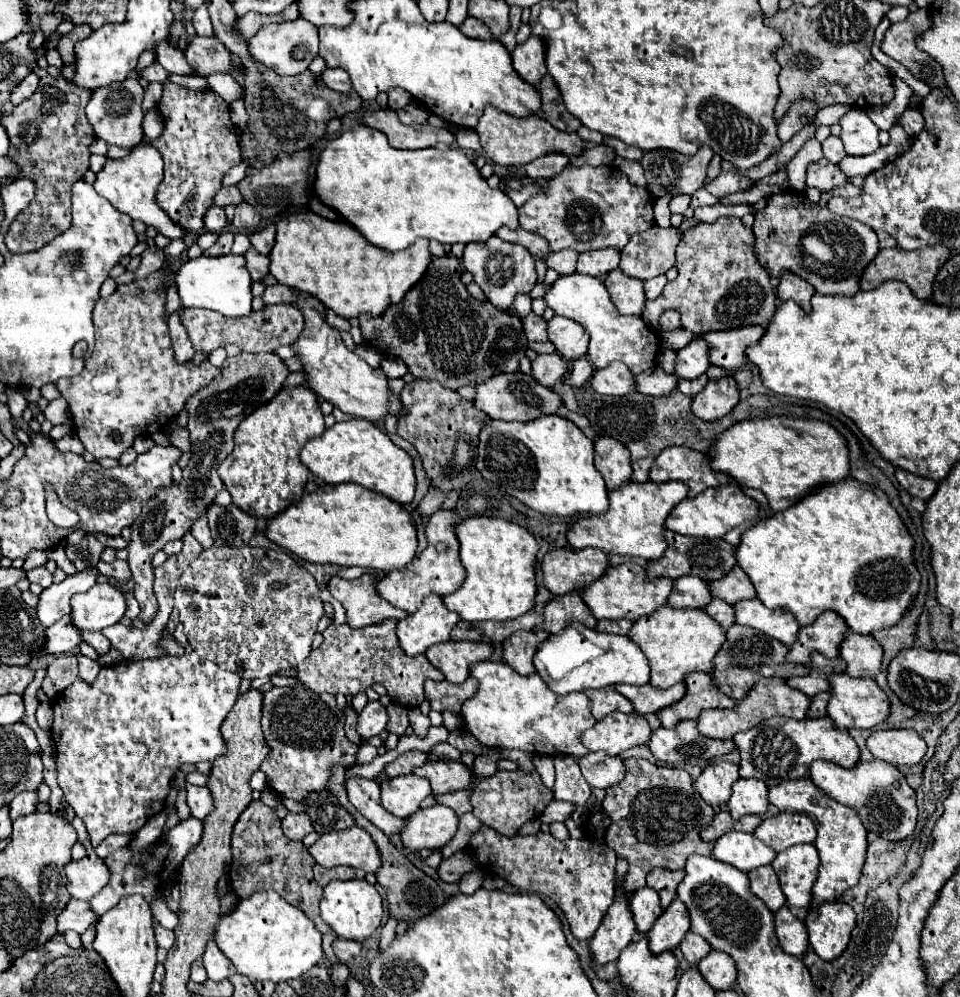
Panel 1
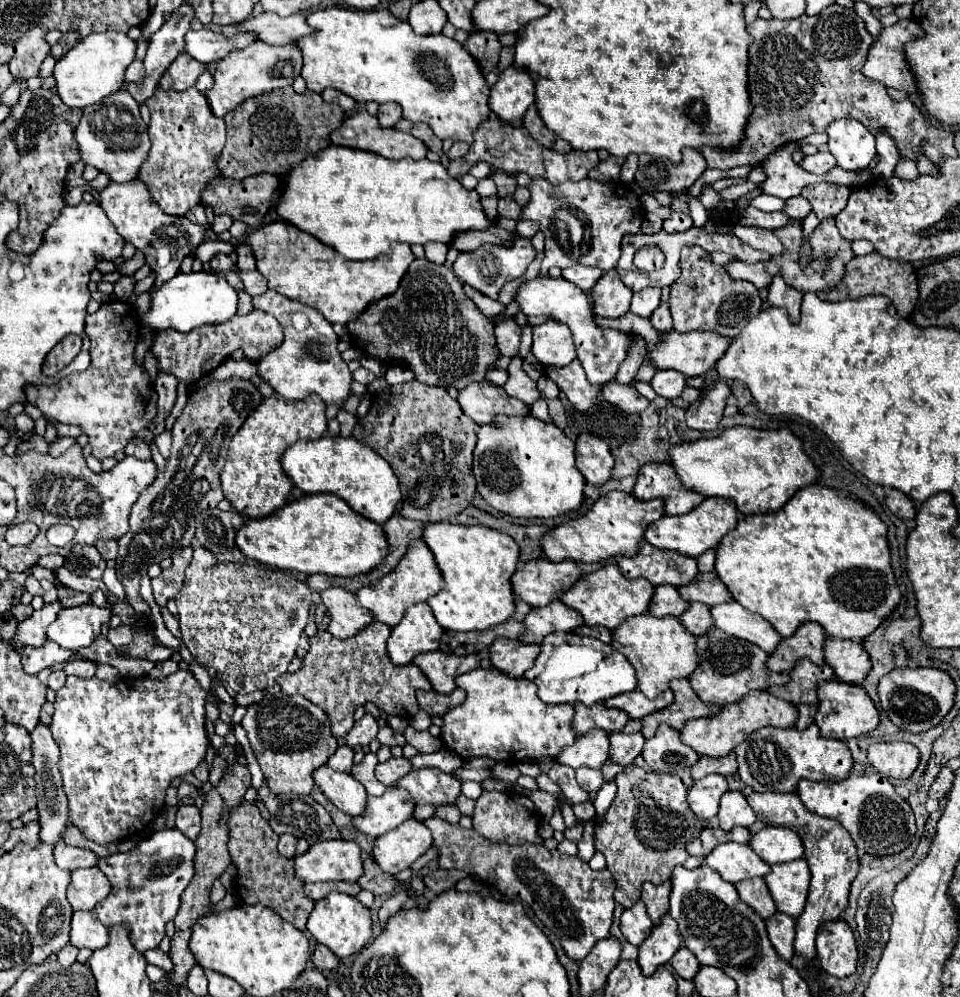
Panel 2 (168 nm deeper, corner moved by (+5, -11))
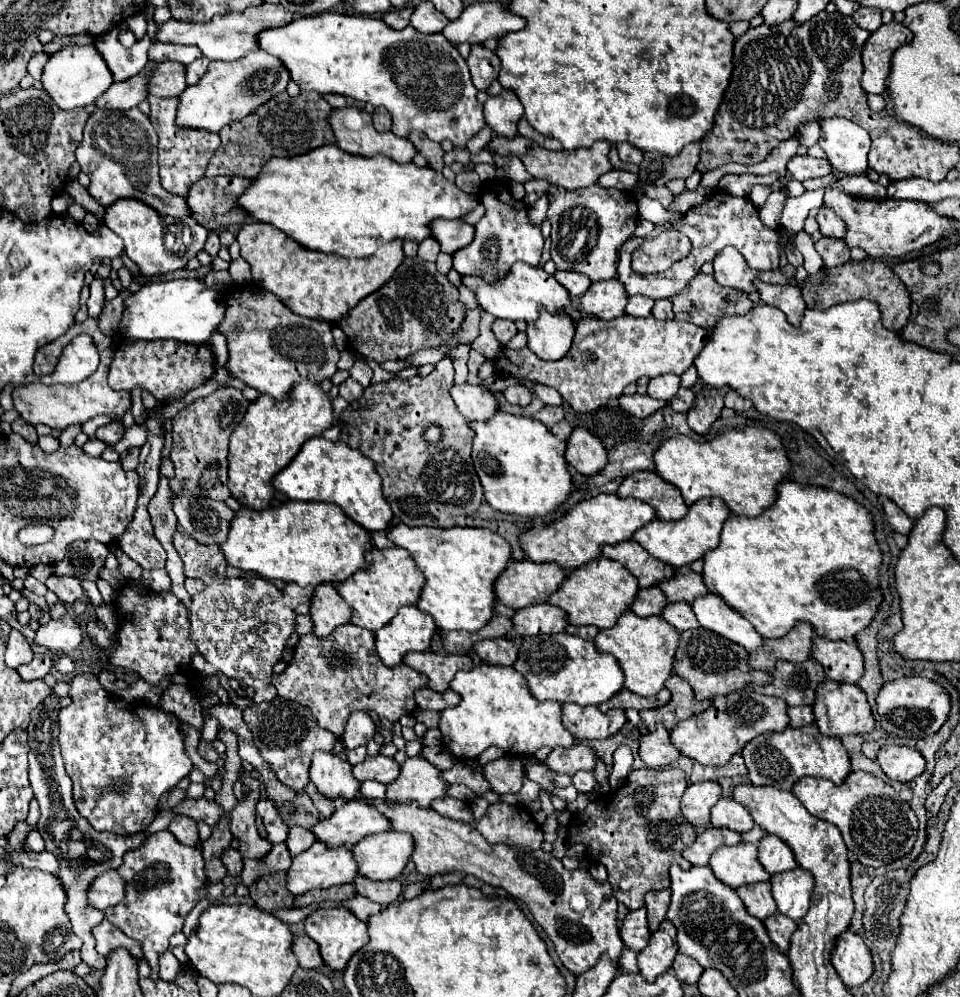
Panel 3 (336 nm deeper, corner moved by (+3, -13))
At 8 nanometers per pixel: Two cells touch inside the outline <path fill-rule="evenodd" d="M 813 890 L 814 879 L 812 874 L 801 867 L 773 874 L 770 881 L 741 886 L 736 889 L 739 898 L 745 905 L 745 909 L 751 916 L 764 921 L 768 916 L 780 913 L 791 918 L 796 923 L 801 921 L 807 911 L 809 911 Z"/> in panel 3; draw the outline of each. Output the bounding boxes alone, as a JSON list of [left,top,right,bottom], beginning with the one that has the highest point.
[[770,867,814,923],[736,881,778,921]]

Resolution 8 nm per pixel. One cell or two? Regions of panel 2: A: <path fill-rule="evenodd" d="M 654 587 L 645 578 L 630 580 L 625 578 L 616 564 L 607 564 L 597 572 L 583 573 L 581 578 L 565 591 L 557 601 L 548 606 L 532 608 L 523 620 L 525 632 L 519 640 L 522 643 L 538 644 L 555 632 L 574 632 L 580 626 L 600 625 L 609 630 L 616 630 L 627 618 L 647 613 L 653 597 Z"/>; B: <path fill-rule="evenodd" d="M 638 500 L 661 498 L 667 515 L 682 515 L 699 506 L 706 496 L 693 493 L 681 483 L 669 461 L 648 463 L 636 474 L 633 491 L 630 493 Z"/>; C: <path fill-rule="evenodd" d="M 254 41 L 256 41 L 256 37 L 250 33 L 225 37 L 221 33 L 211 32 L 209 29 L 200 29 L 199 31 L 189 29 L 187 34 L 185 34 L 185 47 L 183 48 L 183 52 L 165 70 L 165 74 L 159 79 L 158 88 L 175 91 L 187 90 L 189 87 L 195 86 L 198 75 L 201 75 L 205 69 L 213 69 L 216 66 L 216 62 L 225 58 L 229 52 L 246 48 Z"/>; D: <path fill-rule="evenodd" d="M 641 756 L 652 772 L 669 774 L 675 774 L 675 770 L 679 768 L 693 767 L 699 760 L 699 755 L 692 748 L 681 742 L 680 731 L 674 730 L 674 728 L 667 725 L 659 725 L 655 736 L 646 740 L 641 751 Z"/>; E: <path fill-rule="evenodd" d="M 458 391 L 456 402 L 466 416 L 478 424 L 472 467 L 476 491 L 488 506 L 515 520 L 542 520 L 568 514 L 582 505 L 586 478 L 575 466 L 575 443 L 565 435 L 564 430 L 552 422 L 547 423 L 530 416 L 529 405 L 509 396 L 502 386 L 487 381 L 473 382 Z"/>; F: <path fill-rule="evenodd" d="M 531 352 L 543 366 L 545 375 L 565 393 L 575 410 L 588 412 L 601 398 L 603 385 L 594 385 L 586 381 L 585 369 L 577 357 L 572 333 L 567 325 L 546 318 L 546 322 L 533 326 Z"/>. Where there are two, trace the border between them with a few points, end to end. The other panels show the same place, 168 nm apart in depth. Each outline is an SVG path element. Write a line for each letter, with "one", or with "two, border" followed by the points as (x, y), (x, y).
A: two, border (557, 599), (560, 599), (568, 607), (574, 609), (582, 617), (584, 623)
B: one
C: two, border (183, 52), (185, 51), (209, 67)
D: one
E: two, border (528, 415), (513, 416), (499, 414), (489, 423), (478, 426)
F: two, border (577, 358), (575, 357), (563, 366), (549, 364), (543, 366)

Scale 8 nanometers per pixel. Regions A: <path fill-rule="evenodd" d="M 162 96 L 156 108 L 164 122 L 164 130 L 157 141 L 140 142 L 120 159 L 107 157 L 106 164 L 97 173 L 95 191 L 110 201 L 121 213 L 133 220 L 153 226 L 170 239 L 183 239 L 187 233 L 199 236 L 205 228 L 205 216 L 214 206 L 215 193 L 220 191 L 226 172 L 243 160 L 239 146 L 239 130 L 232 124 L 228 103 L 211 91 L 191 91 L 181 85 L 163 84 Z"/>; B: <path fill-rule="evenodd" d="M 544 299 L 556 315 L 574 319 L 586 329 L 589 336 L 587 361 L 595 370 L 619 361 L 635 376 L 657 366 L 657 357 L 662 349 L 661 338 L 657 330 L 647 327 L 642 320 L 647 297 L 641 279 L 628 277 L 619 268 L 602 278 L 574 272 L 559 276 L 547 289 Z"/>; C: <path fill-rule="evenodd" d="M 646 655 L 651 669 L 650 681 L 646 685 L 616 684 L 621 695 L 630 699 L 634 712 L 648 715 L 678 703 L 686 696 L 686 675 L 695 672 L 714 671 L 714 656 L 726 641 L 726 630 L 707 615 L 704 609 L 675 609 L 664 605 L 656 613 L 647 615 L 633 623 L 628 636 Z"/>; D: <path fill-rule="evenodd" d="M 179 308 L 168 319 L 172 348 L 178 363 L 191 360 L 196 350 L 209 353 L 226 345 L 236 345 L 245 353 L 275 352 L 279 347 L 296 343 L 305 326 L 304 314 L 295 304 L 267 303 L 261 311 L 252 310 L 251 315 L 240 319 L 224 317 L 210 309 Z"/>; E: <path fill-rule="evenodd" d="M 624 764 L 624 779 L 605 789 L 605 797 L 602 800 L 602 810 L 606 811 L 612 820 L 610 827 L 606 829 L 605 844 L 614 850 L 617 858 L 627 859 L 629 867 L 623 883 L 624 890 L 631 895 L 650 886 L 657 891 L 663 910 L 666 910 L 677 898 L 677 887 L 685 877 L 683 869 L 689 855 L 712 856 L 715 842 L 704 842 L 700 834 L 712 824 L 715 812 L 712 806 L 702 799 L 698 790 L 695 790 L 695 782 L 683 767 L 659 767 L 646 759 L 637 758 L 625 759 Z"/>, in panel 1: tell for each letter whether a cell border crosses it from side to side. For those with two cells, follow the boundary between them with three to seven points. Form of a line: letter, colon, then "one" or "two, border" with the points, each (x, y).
A: two, border (152, 143), (163, 161), (162, 179), (155, 190), (155, 202), (187, 232)
B: two, border (602, 278), (615, 307), (623, 314), (640, 316)
C: two, border (649, 681), (653, 686), (659, 688), (667, 688), (676, 682), (683, 682)
D: two, border (184, 308), (181, 313), (181, 322), (185, 326), (189, 341), (195, 350)
E: two, border (682, 870), (672, 870), (656, 866), (647, 873), (647, 885)

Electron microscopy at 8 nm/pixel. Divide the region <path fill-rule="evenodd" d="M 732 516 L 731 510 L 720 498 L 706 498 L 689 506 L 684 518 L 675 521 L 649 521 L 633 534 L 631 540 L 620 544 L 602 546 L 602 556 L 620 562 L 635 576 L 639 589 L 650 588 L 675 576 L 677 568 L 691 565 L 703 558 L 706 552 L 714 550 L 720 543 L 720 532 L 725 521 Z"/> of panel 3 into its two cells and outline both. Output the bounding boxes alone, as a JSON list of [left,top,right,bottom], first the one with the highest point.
[[632,498,732,566],[602,540,676,589]]

